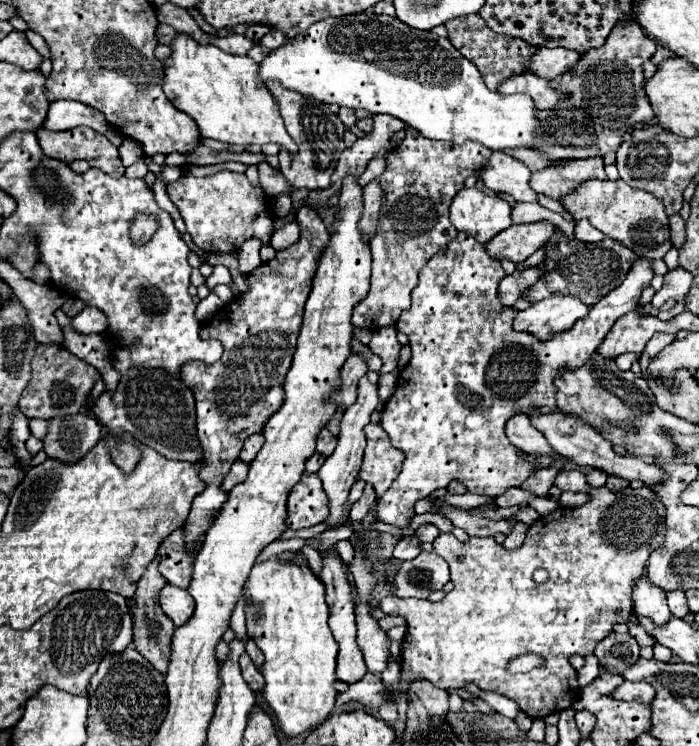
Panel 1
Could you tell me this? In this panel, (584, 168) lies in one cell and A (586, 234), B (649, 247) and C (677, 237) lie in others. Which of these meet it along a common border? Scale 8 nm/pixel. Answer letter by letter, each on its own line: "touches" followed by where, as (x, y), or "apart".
A: apart
B: touches (581, 185)
C: apart

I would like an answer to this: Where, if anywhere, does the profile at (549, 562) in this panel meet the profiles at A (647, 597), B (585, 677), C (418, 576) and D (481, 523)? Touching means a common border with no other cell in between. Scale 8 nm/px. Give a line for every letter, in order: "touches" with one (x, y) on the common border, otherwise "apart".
A: touches (632, 594)
B: touches (577, 679)
C: touches (446, 561)
D: touches (481, 536)

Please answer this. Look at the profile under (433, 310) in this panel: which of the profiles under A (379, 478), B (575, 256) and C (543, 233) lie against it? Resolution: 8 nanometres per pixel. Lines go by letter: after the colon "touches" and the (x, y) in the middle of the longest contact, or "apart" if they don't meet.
A: touches (399, 450)
B: touches (615, 287)
C: touches (490, 255)

